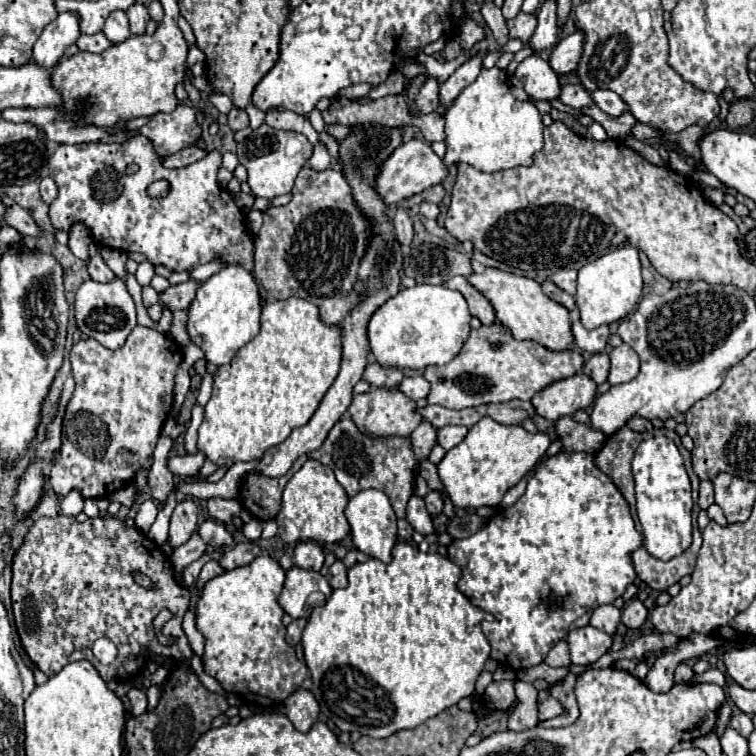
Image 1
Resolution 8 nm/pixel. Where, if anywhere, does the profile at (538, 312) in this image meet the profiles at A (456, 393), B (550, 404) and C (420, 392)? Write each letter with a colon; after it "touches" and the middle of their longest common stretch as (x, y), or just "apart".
A: touches (532, 340)
B: apart
C: apart

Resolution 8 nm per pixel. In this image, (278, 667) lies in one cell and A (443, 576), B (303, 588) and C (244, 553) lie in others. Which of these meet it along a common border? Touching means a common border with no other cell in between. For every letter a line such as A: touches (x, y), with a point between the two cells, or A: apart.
A: touches (307, 668)
B: touches (280, 594)
C: touches (244, 565)

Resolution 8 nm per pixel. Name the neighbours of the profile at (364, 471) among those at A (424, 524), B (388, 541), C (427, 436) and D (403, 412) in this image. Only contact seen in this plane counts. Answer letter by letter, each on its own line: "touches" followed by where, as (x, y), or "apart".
A: touches (406, 505)
B: touches (382, 492)
C: touches (413, 449)
D: touches (361, 430)

